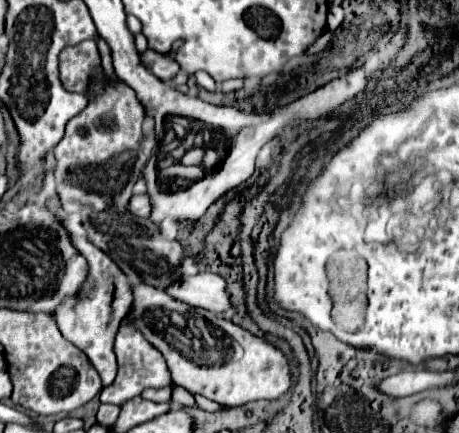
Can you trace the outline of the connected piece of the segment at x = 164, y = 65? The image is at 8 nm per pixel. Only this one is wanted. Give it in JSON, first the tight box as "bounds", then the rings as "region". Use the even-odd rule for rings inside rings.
{"bounds":[140,50,180,82],"region":[[[144,50],[140,52],[140,60],[142,64],[154,74],[158,76],[160,80],[168,82],[176,76],[176,72],[180,70],[176,60],[174,60],[174,54],[168,54],[168,56],[162,56],[162,54],[156,54],[154,50]]]}

